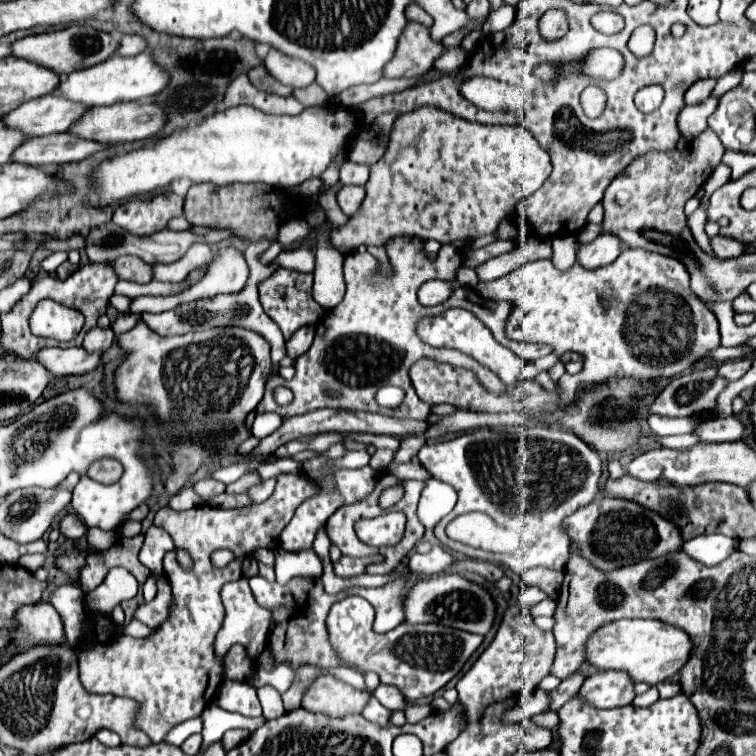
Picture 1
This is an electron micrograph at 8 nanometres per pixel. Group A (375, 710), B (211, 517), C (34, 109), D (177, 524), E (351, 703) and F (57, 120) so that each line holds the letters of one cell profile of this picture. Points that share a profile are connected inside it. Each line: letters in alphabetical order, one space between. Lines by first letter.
A
B D
C F
E

